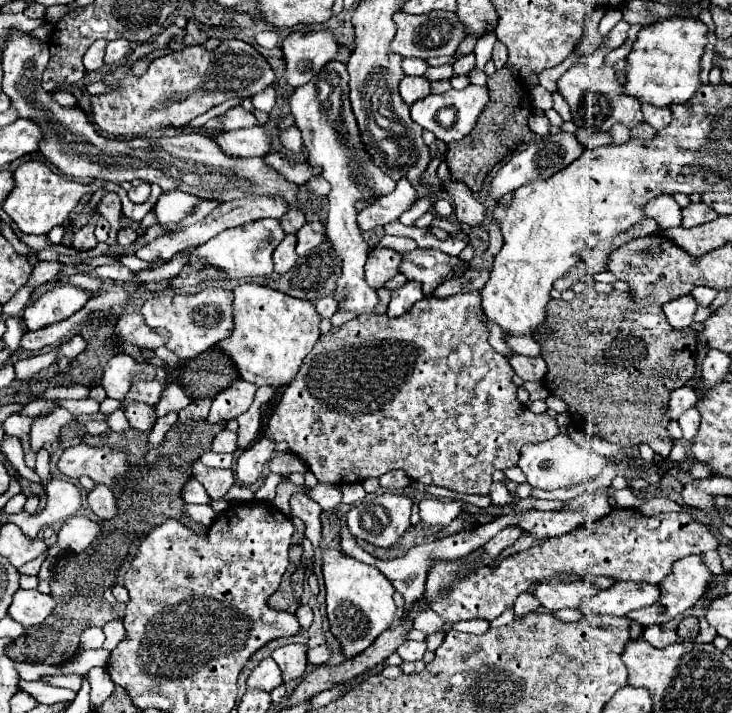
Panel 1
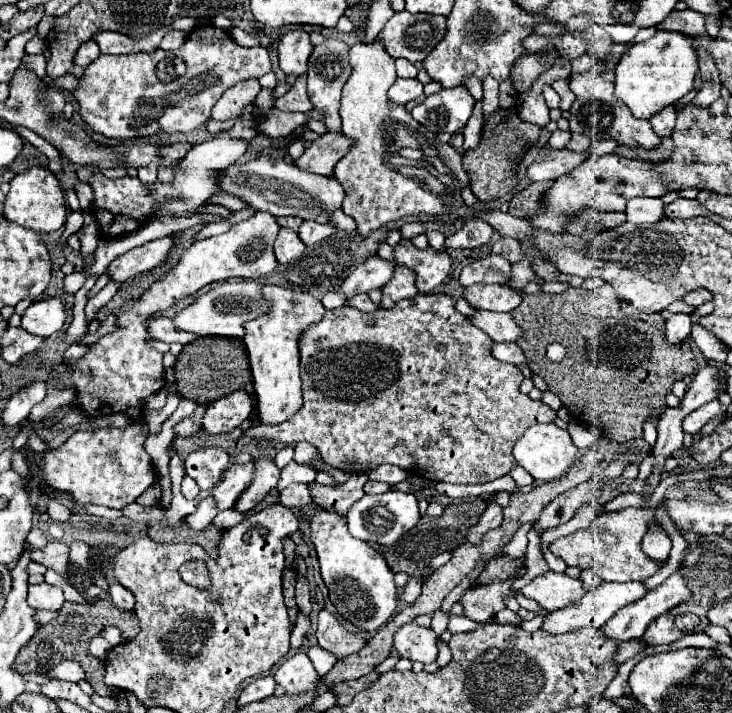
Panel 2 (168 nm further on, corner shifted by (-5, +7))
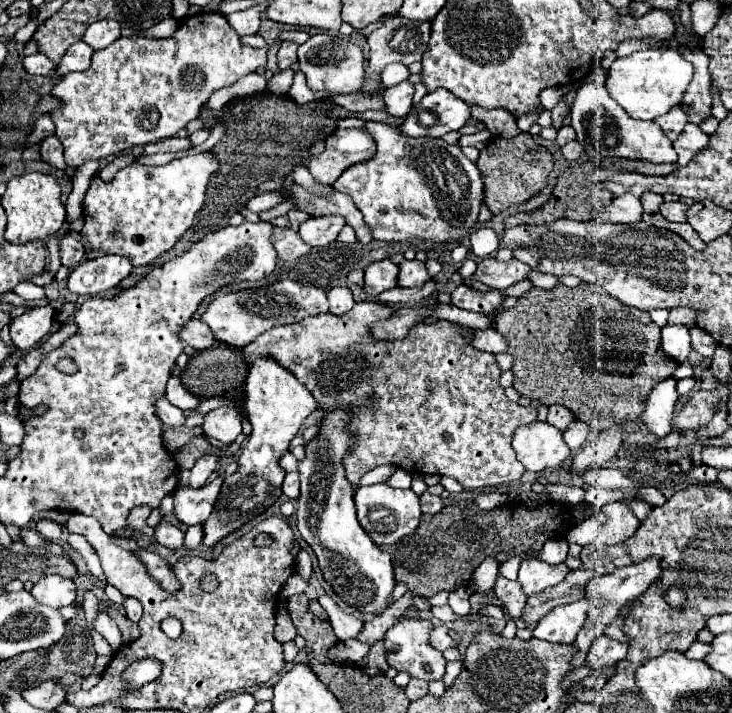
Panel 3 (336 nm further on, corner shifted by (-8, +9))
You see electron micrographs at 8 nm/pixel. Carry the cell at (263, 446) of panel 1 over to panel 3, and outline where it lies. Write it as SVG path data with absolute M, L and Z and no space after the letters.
M222 478L208 482L206 486L194 490L194 488L178 488L174 492L174 518L186 526L194 526L198 522L204 522L218 498L222 486Z

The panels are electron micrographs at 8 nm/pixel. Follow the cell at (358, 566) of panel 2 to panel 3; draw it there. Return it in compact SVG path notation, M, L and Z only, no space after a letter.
M336 408L322 416L318 434L306 442L306 456L298 462L300 496L296 526L308 546L314 550L324 580L334 588L334 592L364 614L380 614L390 606L396 580L390 556L368 538L356 520L354 488L346 480L342 464L344 456L350 454L356 446L356 438L348 430L350 420L350 408Z

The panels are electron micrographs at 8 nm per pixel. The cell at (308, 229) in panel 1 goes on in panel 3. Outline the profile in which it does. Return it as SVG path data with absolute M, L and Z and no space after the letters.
M330 214L330 216L312 216L306 222L300 224L298 234L302 236L302 240L308 246L328 246L330 242L334 242L342 230L342 226L346 224L346 220L338 214Z

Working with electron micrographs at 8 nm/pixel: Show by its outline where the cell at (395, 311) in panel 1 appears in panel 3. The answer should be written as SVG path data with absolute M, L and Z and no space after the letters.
M390 260L372 262L370 266L364 268L364 286L362 286L362 290L370 296L378 296L380 292L394 288L396 278L398 278L398 266L396 264L392 264Z

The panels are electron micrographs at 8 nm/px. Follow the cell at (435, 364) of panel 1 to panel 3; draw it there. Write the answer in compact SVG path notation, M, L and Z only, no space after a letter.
M358 302L342 316L326 312L298 324L276 326L242 350L244 362L250 366L258 356L278 354L278 362L312 392L322 412L330 412L338 406L356 406L364 400L368 402L366 396L372 396L372 402L376 400L374 408L358 408L350 422L350 430L358 440L358 448L352 450L354 454L344 460L350 484L358 484L360 478L378 464L396 464L412 474L452 476L466 490L516 482L526 470L516 460L516 452L510 446L512 434L518 426L536 420L536 408L518 406L504 396L504 388L498 382L502 372L496 366L494 354L472 348L464 340L464 330L452 322L438 320L434 324L416 324L410 334L398 342L372 340L368 326L392 314L396 314L394 308L376 302Z

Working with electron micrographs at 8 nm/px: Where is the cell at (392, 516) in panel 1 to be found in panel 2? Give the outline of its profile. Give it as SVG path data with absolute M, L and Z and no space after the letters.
M389 490L389 492L377 494L377 496L363 496L359 502L355 502L347 514L347 524L349 524L351 536L365 540L365 542L391 546L403 534L407 534L419 522L419 518L421 518L419 516L419 504L411 492Z

